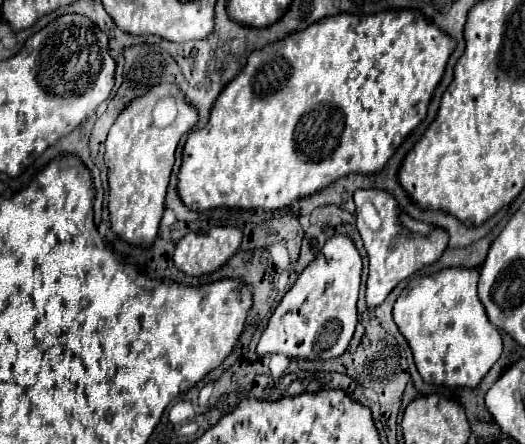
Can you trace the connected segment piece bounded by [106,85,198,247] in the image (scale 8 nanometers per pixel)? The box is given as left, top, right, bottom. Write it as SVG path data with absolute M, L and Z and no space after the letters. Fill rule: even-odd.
M158 85L144 97L132 101L114 121L106 139L106 167L108 167L108 211L112 231L126 243L136 247L150 247L158 235L158 225L164 213L164 197L174 165L174 151L184 133L196 127L196 109L184 101L180 91L172 91L172 85ZM174 95L178 101L178 117L168 127L160 129L152 123L152 109L158 99Z

